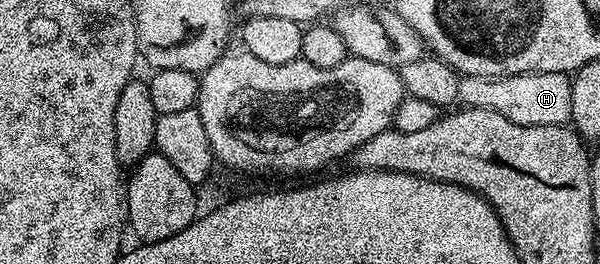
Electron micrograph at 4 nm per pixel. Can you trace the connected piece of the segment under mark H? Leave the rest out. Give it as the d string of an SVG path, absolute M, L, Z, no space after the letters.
M524 73L510 77L461 77L457 101L470 109L490 109L520 125L569 125L571 77L567 73Z

